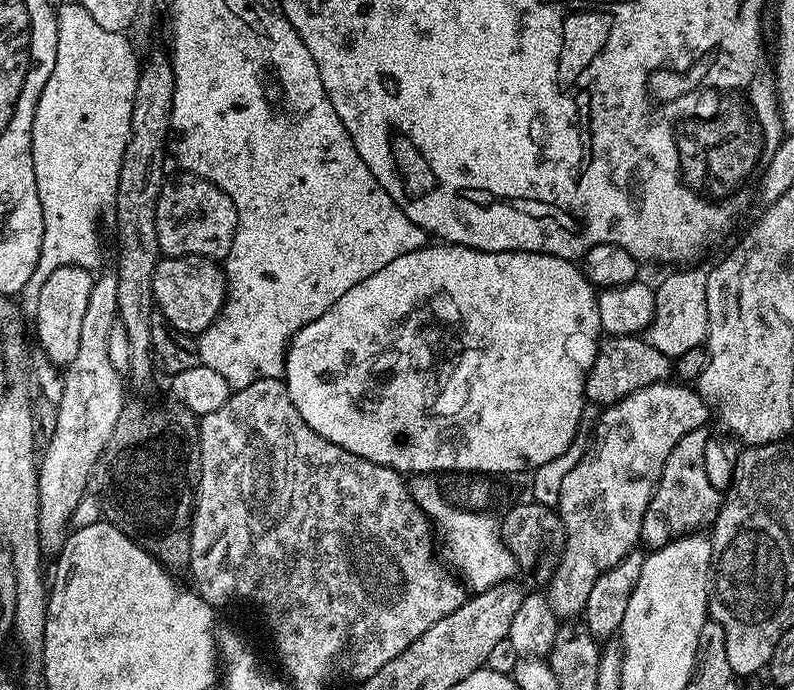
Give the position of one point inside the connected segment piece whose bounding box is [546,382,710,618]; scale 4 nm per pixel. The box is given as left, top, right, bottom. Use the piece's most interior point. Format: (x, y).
(605, 495)

